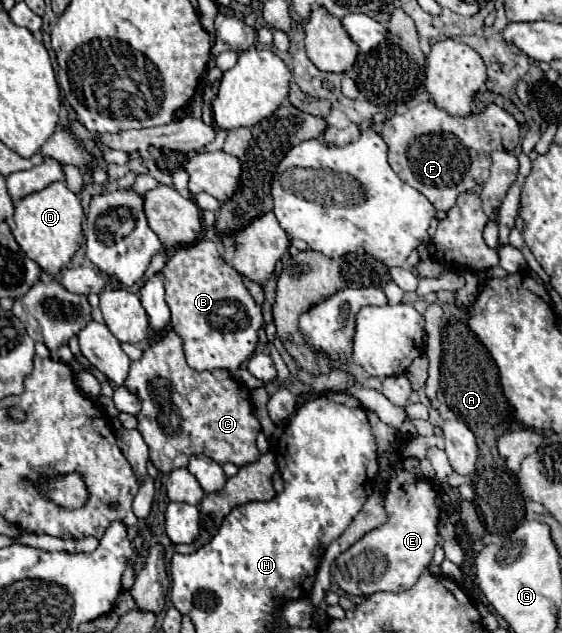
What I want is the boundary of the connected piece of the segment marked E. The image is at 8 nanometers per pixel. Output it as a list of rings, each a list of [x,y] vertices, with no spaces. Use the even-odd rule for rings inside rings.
[[[397,468],[385,494],[385,508],[393,508],[389,520],[383,526],[367,532],[359,542],[339,554],[333,564],[331,574],[339,588],[353,596],[411,588],[433,560],[433,548],[443,544],[437,532],[439,510],[435,506],[435,496],[437,488],[429,480],[417,480],[411,472]]]

